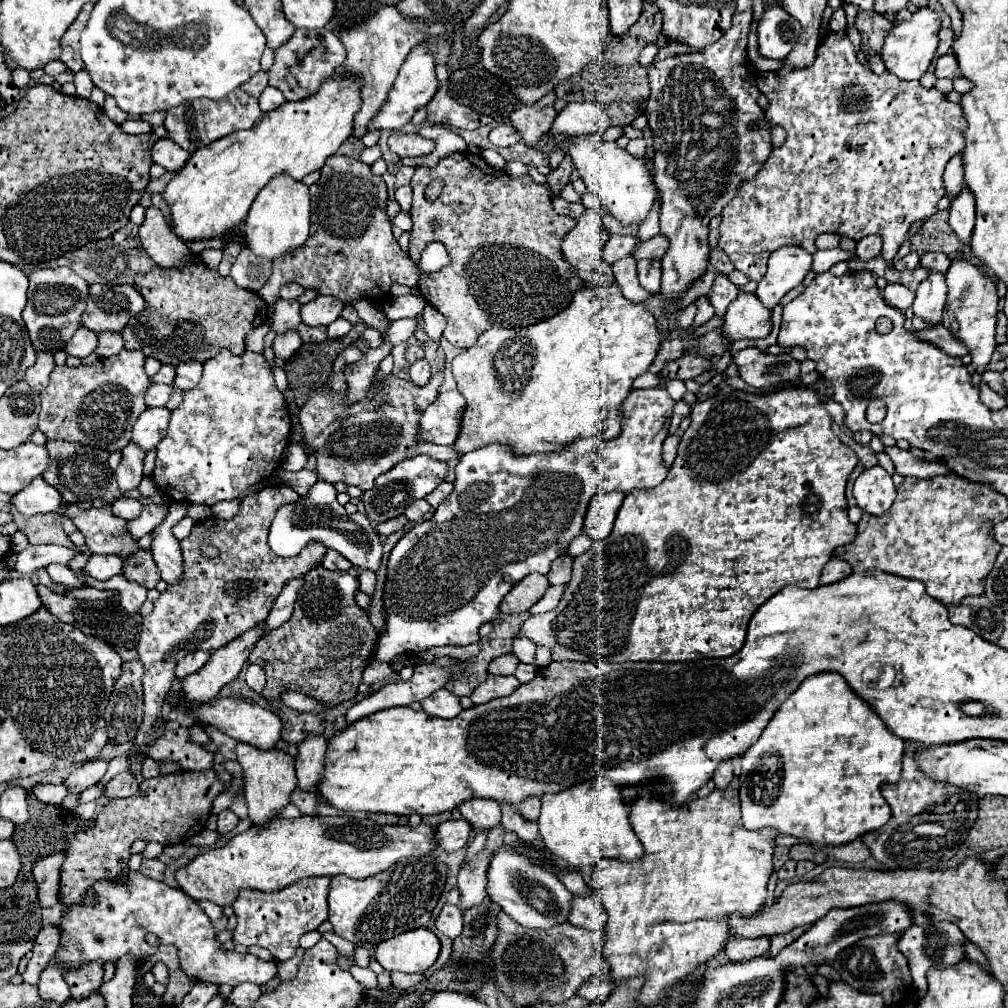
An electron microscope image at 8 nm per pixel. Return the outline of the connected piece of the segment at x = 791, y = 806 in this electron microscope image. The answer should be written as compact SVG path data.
M836 672L814 674L778 708L756 744L742 756L740 804L748 830L774 828L814 846L842 846L878 830L890 818L890 806L880 794L882 784L900 780L904 740L894 736L874 710L862 702Z

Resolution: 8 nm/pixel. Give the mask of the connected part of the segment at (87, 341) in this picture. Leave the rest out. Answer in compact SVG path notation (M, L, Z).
M78 328L72 336L72 340L66 344L66 354L86 358L88 354L92 354L96 350L96 346L98 346L98 334L90 332L88 328Z

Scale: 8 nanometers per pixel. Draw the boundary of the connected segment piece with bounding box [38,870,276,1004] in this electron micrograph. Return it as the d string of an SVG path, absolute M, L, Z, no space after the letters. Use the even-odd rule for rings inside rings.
M130 870L126 880L98 880L86 892L80 904L72 904L60 920L60 946L54 960L40 974L40 996L64 1004L68 1000L68 984L64 974L68 968L102 960L118 962L122 956L134 956L136 962L150 958L156 948L146 944L146 934L158 936L162 944L174 944L178 948L180 968L192 980L210 980L212 984L238 986L242 982L266 984L276 974L276 962L264 962L252 954L240 954L224 950L216 940L210 918L204 914L200 904L184 894L180 888L170 888L164 882L152 880L142 872Z

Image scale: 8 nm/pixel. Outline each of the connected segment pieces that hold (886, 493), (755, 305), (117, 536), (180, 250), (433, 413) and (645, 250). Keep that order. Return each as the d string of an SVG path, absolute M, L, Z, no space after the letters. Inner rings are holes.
M882 466L864 470L854 482L854 498L858 506L868 514L880 516L882 512L888 512L896 498L892 476Z
M740 294L730 302L724 316L724 338L728 340L758 340L766 338L772 330L772 311L768 310L754 294Z
M68 504L66 516L84 534L86 548L92 554L116 554L124 558L140 550L138 540L130 538L130 532L126 532L128 522L114 516L110 504L90 510L80 510L76 504Z
M154 206L146 208L146 218L140 226L140 238L146 254L162 268L182 270L192 258L192 250L170 232L162 212Z
M458 390L442 392L422 416L422 438L434 444L454 444L460 422L456 414L464 410L464 396Z
M658 234L658 236L654 236L654 238L650 238L648 242L642 242L642 244L638 244L636 248L634 248L634 256L640 260L640 258L648 258L648 260L660 260L662 256L664 256L664 252L666 252L666 244L668 240L662 236L662 234Z

